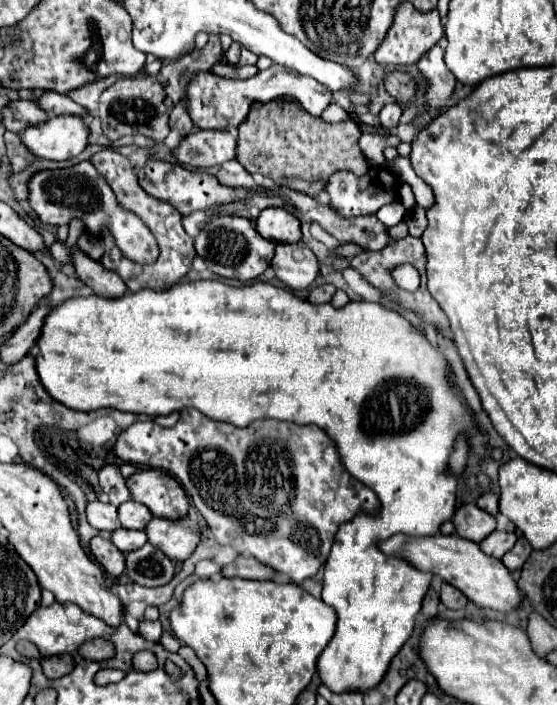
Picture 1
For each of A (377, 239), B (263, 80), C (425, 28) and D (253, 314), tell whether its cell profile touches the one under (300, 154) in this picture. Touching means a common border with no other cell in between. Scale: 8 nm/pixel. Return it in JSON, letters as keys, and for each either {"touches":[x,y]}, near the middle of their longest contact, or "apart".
{"A":{"touches":[290,188]},"B":{"touches":[309,112]},"C":"apart","D":"apart"}

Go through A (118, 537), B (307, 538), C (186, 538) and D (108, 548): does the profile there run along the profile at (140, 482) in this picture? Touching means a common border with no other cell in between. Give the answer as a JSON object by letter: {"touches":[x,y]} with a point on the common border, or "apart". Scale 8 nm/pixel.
{"A":"apart","B":{"touches":[172,476]},"C":{"touches":[169,518]},"D":"apart"}

